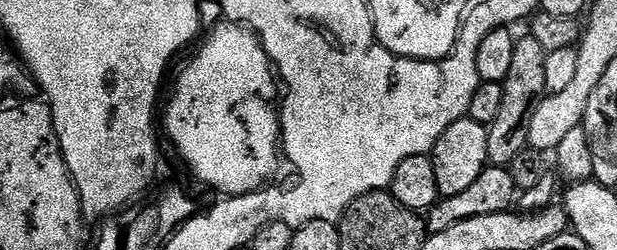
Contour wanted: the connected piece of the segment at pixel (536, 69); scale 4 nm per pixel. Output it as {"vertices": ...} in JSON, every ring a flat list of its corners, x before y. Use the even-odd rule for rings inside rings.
{"vertices":[[529,35,519,36,516,52,512,54,512,68,501,82,503,102,494,122,488,127,488,162,490,165,513,166,513,161,523,156,528,148,528,127,532,123,534,108,547,96,544,83,546,52,536,39]]}

